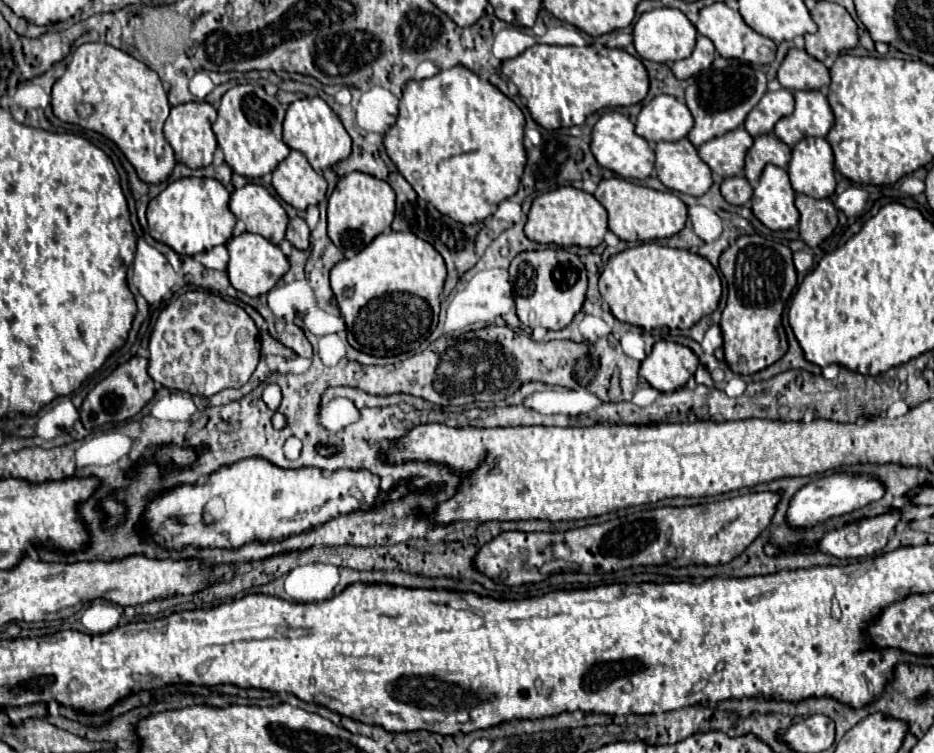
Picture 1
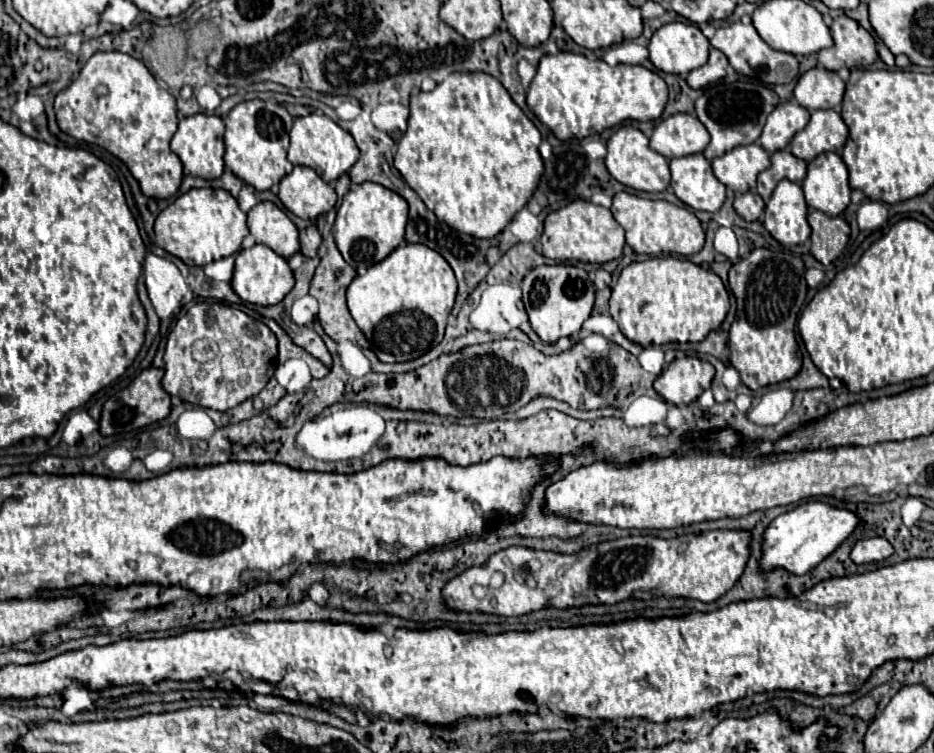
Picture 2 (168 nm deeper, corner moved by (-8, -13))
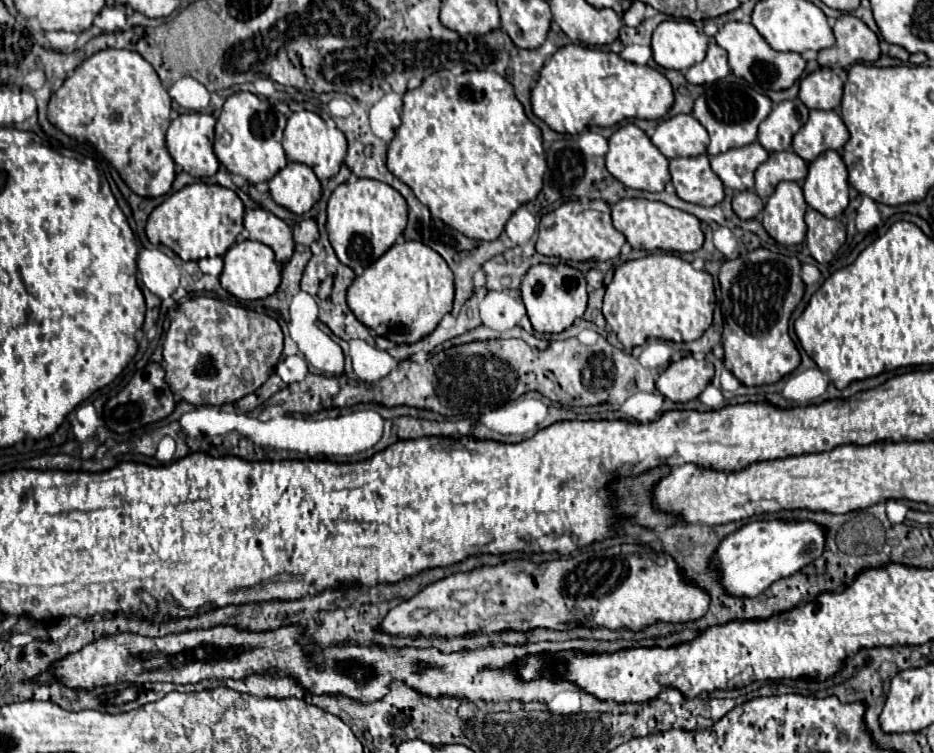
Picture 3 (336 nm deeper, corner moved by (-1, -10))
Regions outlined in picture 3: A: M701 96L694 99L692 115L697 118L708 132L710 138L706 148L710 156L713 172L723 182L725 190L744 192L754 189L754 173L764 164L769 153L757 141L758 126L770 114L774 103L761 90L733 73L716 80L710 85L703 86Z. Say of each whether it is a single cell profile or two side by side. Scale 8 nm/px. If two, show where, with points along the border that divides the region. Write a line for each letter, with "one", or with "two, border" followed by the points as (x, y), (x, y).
A: two, border (756, 141), (738, 147), (731, 147), (710, 157)

